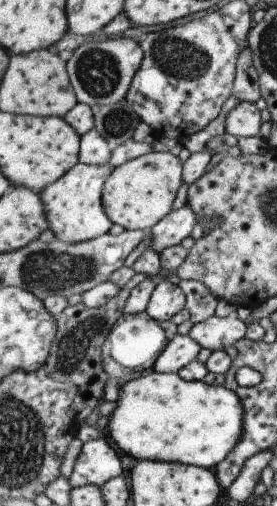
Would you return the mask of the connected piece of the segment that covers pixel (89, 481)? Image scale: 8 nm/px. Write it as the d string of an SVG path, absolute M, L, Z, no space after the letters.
M101 436L83 444L69 478L73 488L102 487L122 474L124 468L118 452Z

